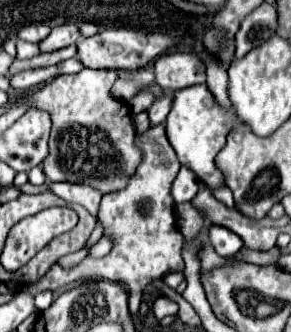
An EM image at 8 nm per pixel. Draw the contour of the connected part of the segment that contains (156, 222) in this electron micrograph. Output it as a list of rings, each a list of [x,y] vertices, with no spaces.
[[[156,125],[154,129],[138,135],[138,145],[144,151],[144,161],[138,165],[126,189],[102,197],[98,211],[98,221],[104,225],[104,235],[112,235],[114,239],[112,251],[102,259],[84,259],[72,269],[52,265],[42,279],[22,285],[22,293],[30,293],[30,297],[36,297],[42,291],[56,291],[72,281],[80,281],[82,277],[102,277],[130,287],[128,307],[130,314],[136,316],[144,287],[152,279],[160,279],[168,271],[184,271],[184,261],[180,257],[180,231],[176,227],[174,201],[170,195],[170,185],[178,175],[180,161],[166,137],[164,125]]]

